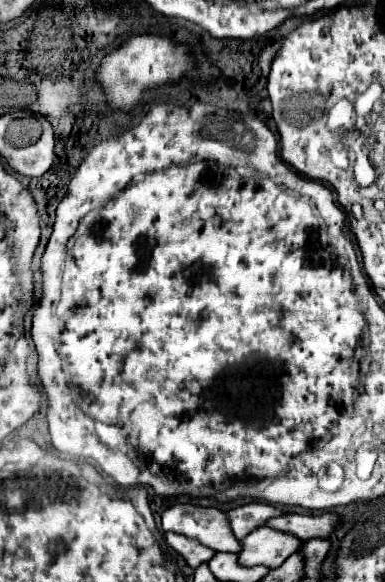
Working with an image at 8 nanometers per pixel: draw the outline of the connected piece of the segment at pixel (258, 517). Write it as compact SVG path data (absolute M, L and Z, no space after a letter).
M247 503L241 507L235 507L229 511L229 523L237 539L247 537L253 529L261 527L271 517L283 515L281 509L269 505L269 503Z

